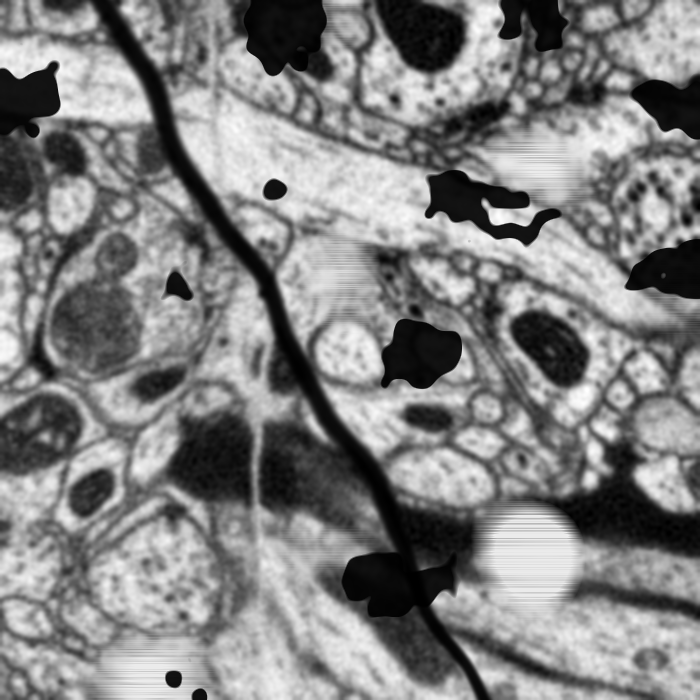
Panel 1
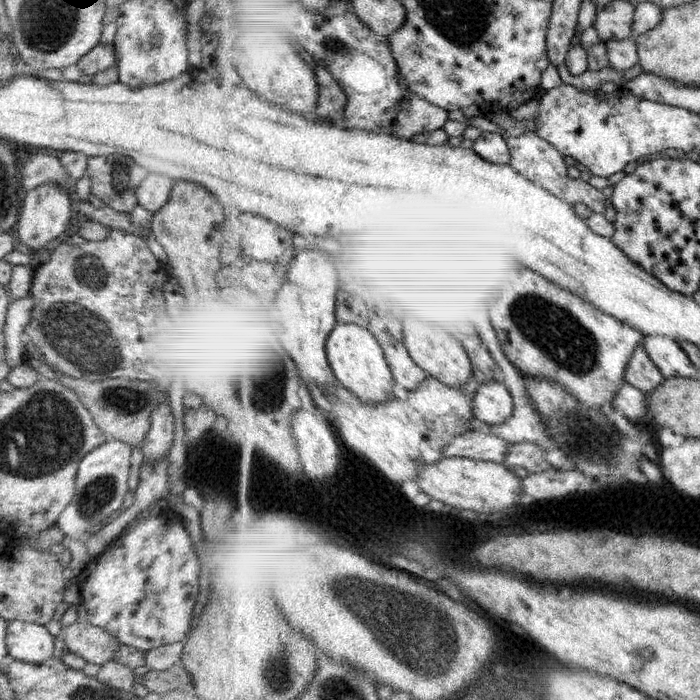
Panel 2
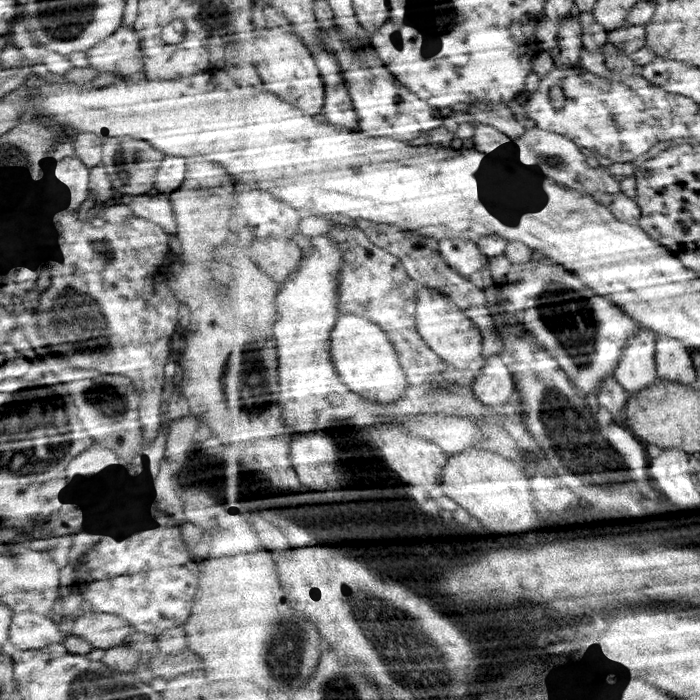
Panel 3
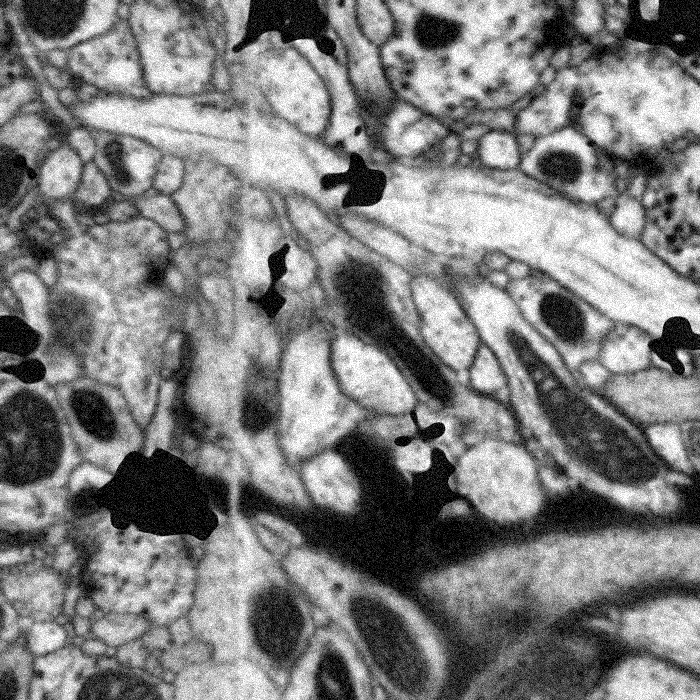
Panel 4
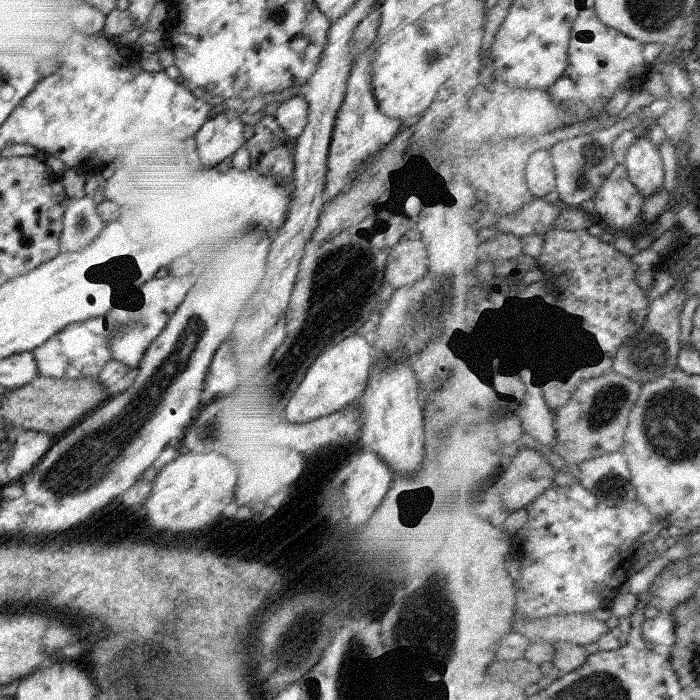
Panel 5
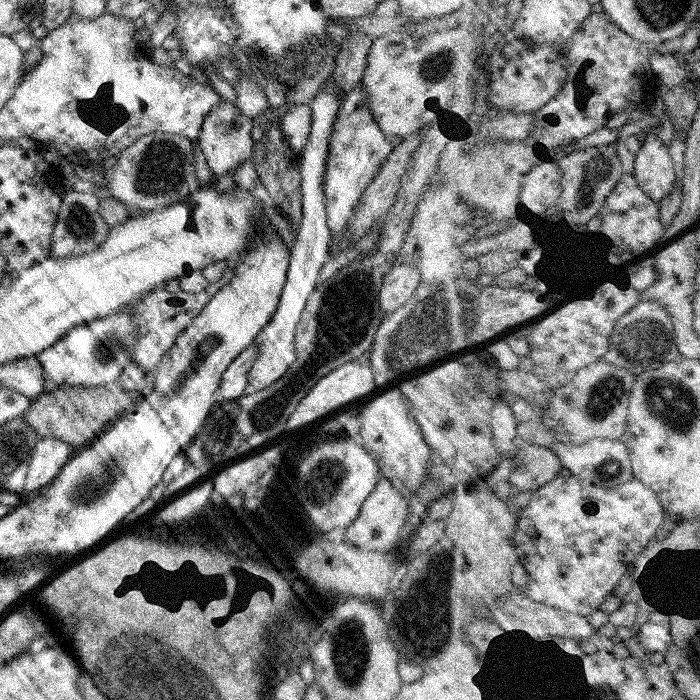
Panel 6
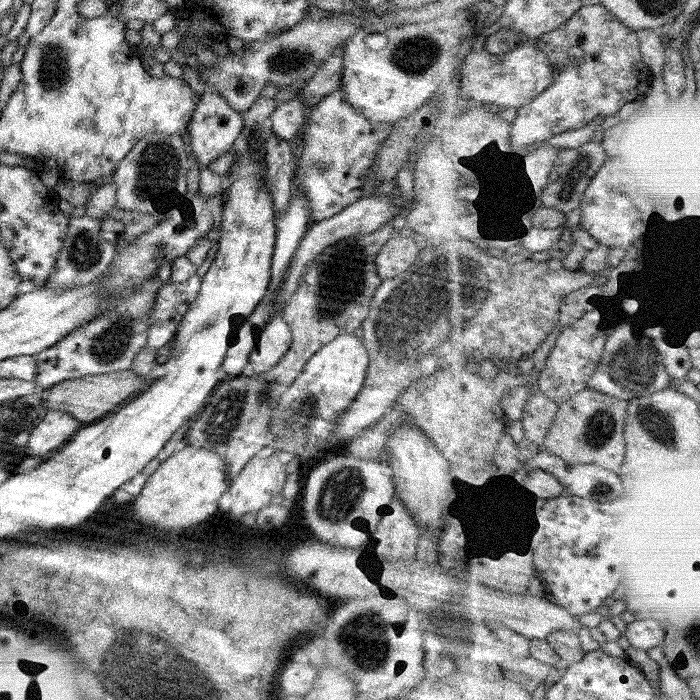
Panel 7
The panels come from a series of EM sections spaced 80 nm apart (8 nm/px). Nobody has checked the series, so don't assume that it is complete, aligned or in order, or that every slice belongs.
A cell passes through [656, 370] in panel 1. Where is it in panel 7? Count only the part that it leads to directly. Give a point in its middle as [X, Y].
[20, 367]

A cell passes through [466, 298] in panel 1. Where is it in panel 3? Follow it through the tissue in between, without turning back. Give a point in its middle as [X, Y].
[463, 255]

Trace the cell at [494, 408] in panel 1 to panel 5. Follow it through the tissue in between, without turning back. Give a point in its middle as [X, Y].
[222, 379]

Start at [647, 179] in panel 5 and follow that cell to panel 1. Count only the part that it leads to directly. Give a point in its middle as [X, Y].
[68, 205]

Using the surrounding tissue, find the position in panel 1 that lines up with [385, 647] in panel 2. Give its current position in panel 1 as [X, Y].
[393, 661]

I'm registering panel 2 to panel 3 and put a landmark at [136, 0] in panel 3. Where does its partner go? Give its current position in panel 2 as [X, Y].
[119, 7]

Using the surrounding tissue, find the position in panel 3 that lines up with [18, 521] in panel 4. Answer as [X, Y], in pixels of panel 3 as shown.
[19, 509]

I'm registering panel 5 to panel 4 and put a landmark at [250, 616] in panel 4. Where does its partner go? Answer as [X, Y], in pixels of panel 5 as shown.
[447, 636]

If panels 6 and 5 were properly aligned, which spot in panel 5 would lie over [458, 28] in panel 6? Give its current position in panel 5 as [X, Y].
[453, 12]

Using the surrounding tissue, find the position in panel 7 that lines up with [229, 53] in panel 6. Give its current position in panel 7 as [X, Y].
[220, 54]

